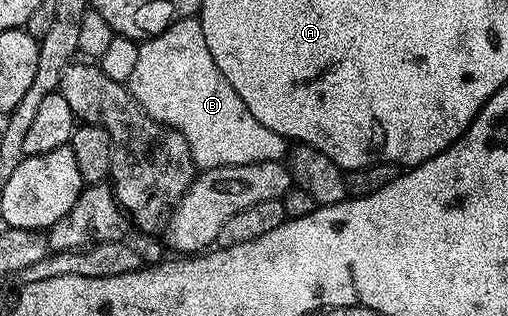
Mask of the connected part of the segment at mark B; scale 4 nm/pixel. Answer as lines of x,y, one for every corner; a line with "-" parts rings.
199,18
178,21
137,46
130,90
140,108
150,118
158,121
163,127
173,127
175,131
182,133
182,137
186,137
197,168
209,171
215,167
274,163
283,160
289,154
289,140
266,129
266,125
262,125
262,121
258,121
258,117
254,117
254,113
246,109
242,97
234,93
230,81
222,77
218,65
214,65
214,57
210,57
210,49
206,49
206,37
202,33

